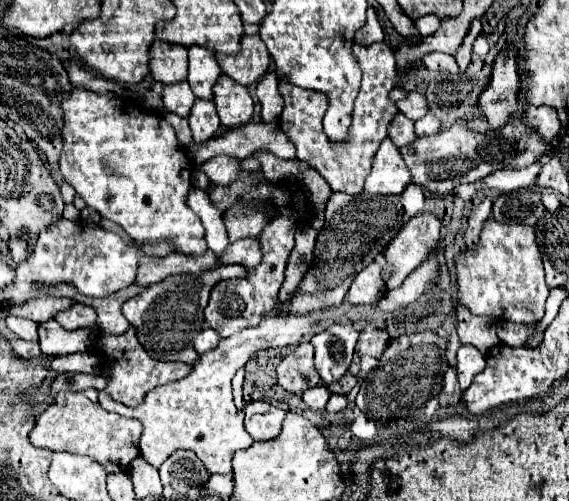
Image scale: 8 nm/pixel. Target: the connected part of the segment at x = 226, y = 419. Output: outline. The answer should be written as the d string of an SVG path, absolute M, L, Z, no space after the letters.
M440 244L428 254L428 258L416 268L412 274L406 276L400 288L386 292L376 304L352 304L352 302L342 302L340 306L328 306L328 308L318 308L306 314L292 314L292 312L280 312L280 308L274 308L258 326L240 330L238 334L220 340L220 344L212 350L200 356L200 360L194 364L192 374L178 382L170 382L164 386L158 386L146 394L144 404L138 408L128 408L120 402L110 400L106 392L100 392L98 402L102 408L108 412L116 412L122 416L132 416L142 422L144 432L140 438L140 454L142 458L154 466L160 468L160 464L178 448L184 450L194 450L196 456L204 462L210 474L228 474L232 470L232 456L236 450L244 450L252 446L252 436L244 430L244 412L234 406L232 400L232 376L236 374L238 368L242 368L252 354L264 350L264 348L278 348L278 346L290 346L300 342L304 336L310 334L310 328L314 326L324 326L340 322L342 318L346 320L368 320L372 314L378 312L396 312L402 306L410 306L418 302L438 280L440 274L440 262L438 262L438 252Z

